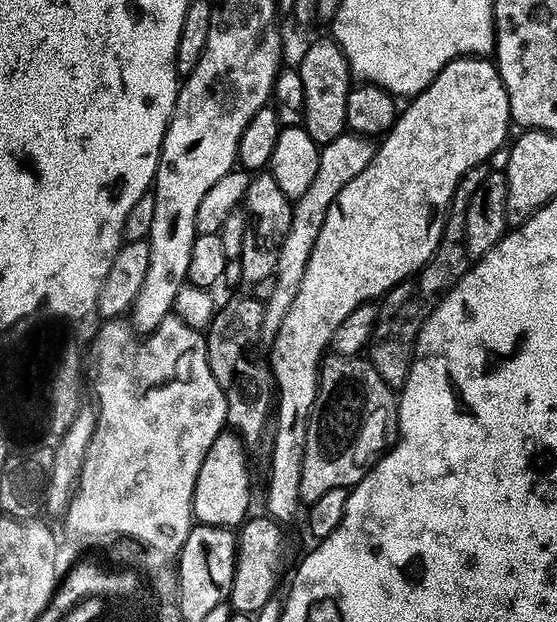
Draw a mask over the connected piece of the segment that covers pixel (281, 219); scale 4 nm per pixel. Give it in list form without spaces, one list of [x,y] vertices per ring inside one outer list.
[[[256,174],[251,177],[248,193],[245,194],[243,207],[250,221],[250,235],[238,261],[240,272],[248,284],[264,284],[275,277],[278,270],[278,257],[282,255],[282,246],[286,234],[290,234],[290,222],[294,201],[282,194],[278,182],[270,174]]]

